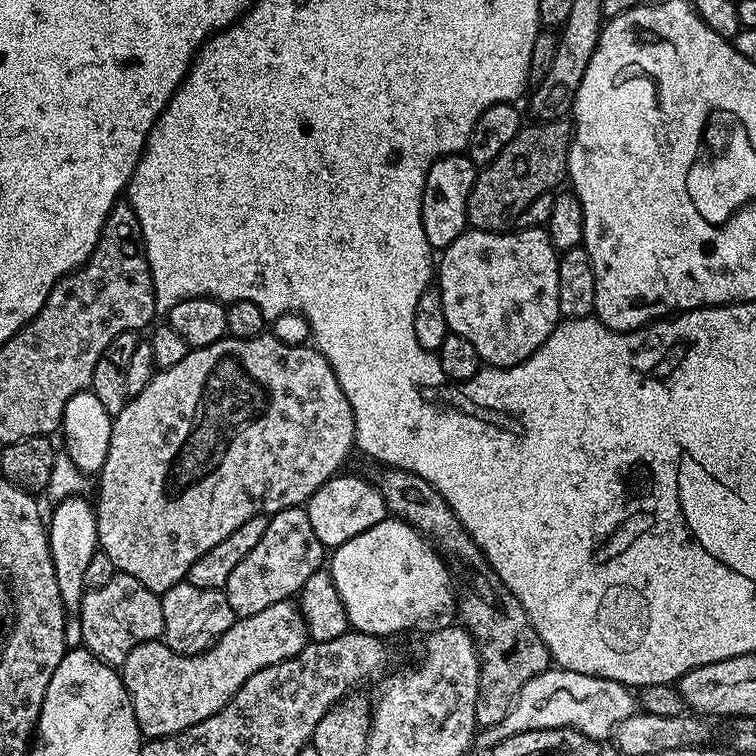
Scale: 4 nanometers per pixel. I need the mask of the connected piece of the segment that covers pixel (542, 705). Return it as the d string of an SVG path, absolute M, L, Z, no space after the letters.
M549 666L542 674L530 678L522 690L512 700L510 710L502 722L483 729L475 737L474 744L478 749L491 750L502 738L510 734L522 734L522 730L554 730L569 728L578 730L590 738L601 742L607 741L615 733L616 727L632 713L637 711L638 700L633 689L627 684L619 684L606 678L590 674L578 674L574 670Z

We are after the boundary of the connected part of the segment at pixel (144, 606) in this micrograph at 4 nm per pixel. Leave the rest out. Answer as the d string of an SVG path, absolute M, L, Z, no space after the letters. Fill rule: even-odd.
M117 572L107 586L87 589L80 599L78 615L83 647L102 662L113 666L123 665L126 654L130 654L134 646L159 640L164 635L160 596L142 586L138 578L130 578L130 574L125 572Z

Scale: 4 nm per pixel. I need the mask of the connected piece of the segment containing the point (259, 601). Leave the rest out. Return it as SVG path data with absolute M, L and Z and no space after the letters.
M307 507L287 508L268 517L266 534L262 534L258 546L238 562L223 592L237 617L258 614L258 610L266 610L266 606L274 606L274 602L295 597L306 578L321 571L323 560L325 563L326 549L318 542L314 526L310 526Z

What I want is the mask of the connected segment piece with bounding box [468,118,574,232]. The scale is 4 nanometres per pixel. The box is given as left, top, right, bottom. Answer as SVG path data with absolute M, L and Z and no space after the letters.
M564 118L532 122L529 128L528 125L521 127L514 142L498 154L494 163L483 165L477 171L468 199L469 225L482 232L511 229L519 221L522 210L526 210L534 198L559 189L568 174L568 151L573 135L573 125Z

